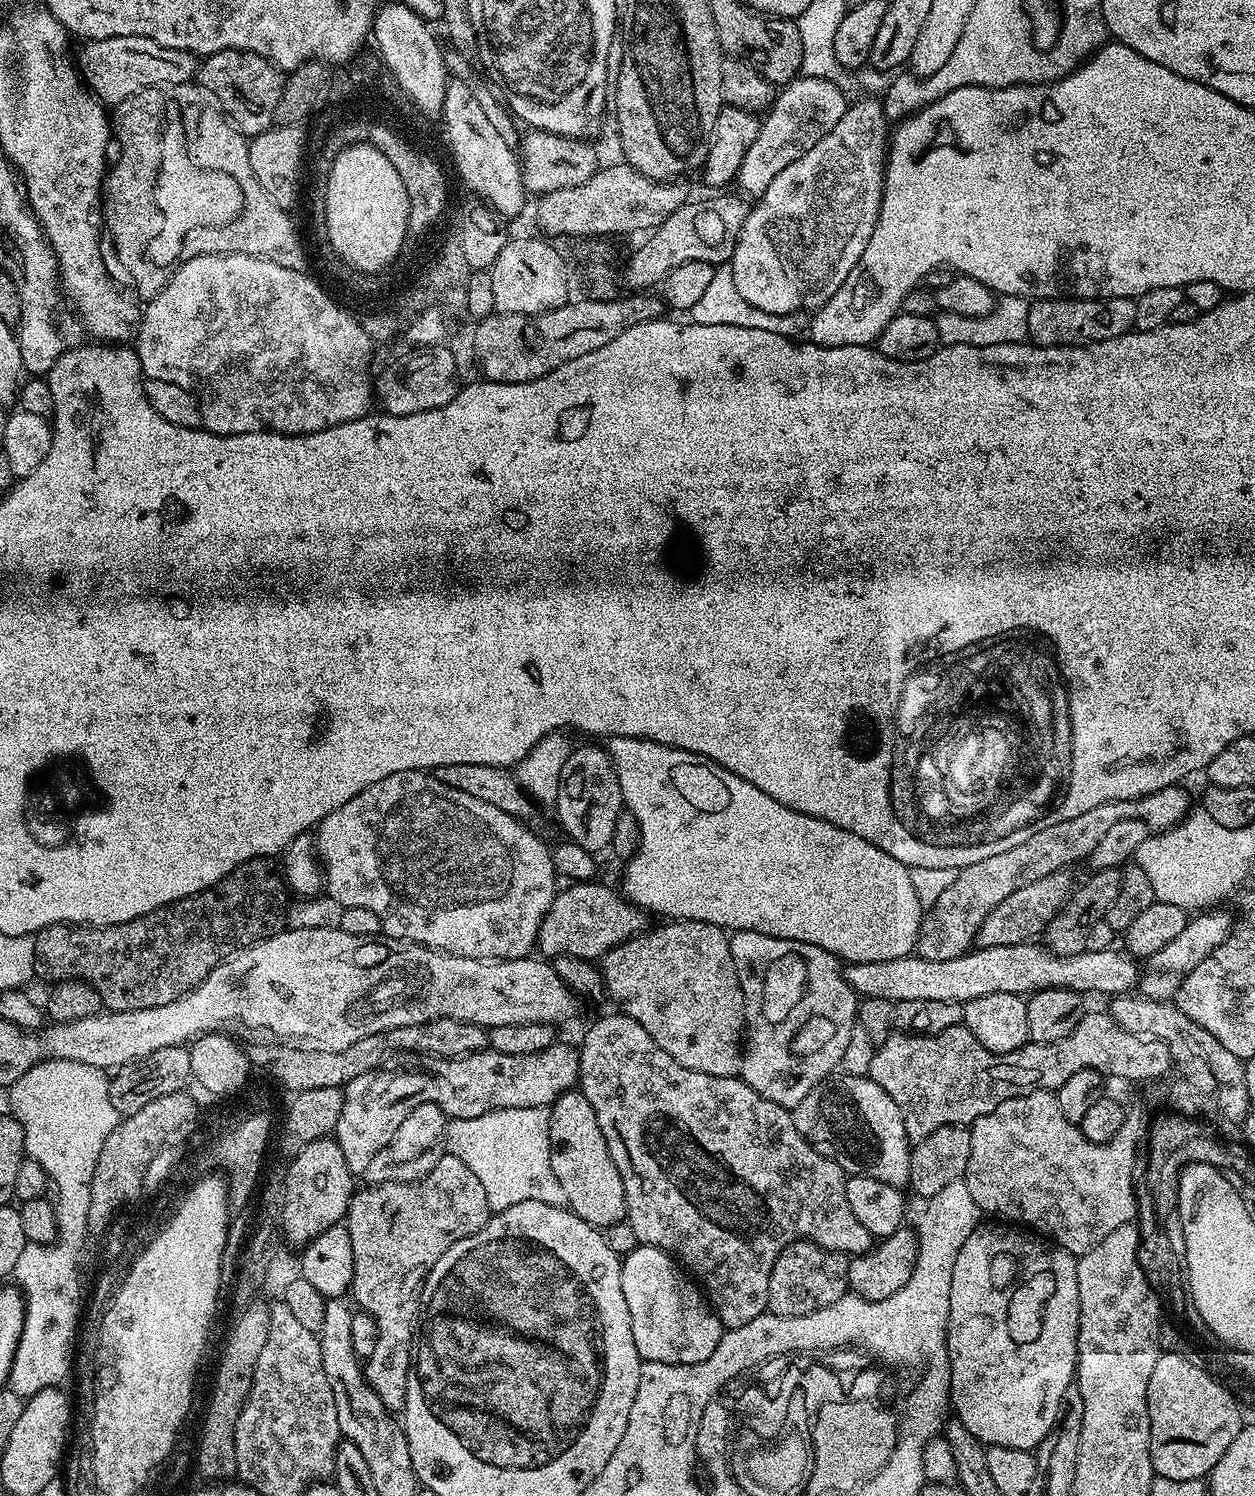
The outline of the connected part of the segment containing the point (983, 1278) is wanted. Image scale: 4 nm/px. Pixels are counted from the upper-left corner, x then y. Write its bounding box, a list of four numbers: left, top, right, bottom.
[948,1222,1080,1452]

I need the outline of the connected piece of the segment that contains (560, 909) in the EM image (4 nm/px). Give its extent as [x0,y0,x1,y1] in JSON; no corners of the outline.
[536,882,649,962]

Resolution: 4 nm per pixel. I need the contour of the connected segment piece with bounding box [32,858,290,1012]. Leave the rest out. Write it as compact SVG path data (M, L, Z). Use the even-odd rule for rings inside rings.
M268 858L248 860L214 886L130 922L105 928L71 924L43 928L32 940L35 975L51 982L83 980L99 994L108 1012L166 1006L199 986L210 970L235 952L285 927L290 896L272 863Z

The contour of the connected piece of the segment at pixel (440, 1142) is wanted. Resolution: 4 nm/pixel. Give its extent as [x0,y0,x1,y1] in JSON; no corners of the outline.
[362,1104,449,1186]

